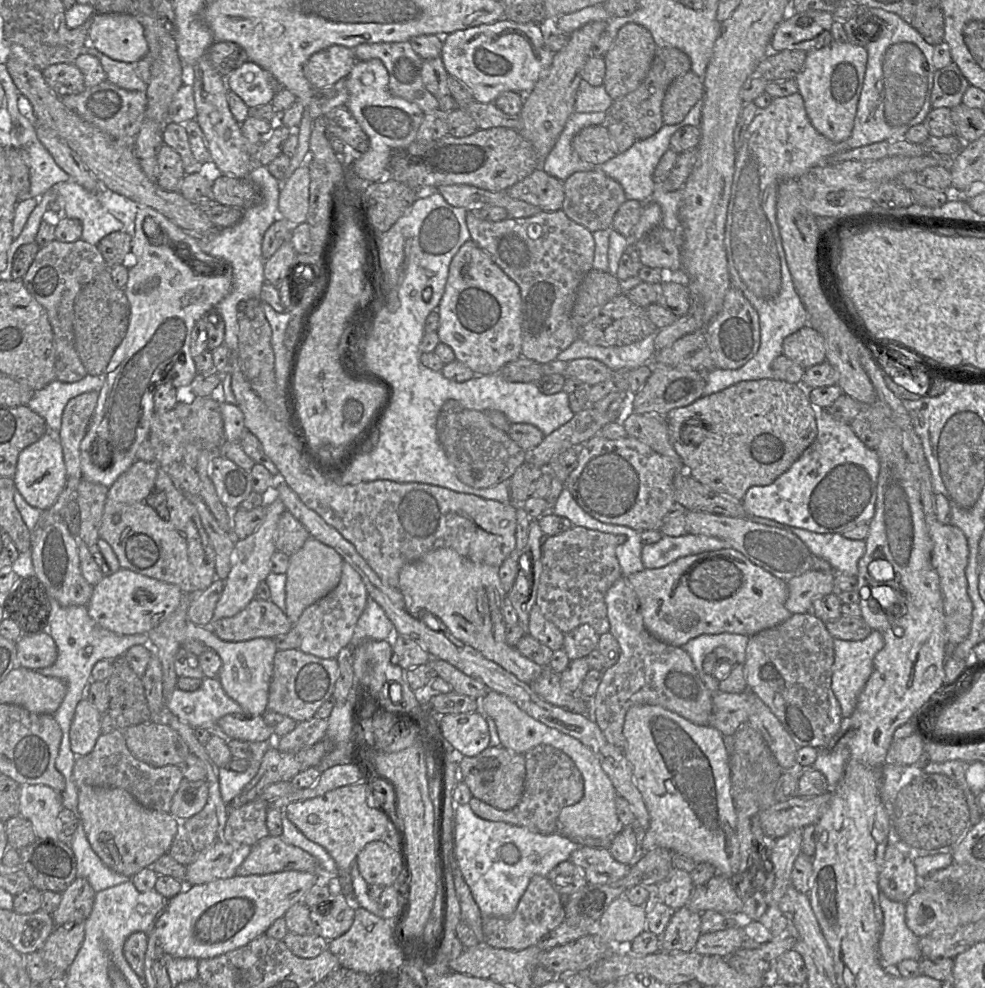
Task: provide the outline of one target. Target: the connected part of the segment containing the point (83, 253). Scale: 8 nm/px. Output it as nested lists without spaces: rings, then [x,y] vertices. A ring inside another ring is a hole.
[[[81,238],[74,242],[53,240],[39,249],[22,278],[27,290],[46,310],[53,330],[55,380],[74,383],[88,374],[75,347],[74,302],[80,290],[105,269],[107,265],[97,245],[89,244]]]

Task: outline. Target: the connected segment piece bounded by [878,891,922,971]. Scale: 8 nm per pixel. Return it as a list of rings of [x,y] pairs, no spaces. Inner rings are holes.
[[[881,891],[879,902],[883,912],[883,930],[878,944],[880,965],[895,971],[896,965],[904,959],[920,960],[920,937],[907,927],[905,903],[892,901]]]

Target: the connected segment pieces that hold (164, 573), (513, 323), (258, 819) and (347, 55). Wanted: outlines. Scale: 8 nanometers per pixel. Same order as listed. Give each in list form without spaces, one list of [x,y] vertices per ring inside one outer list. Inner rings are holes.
[[[136,460],[109,488],[99,537],[112,547],[121,568],[176,585],[184,594],[200,593],[216,579],[215,552],[196,506],[190,497],[174,484],[167,470],[155,461]],[[153,491],[165,492],[169,510],[168,520],[163,520],[148,504],[148,497]]]
[[[472,239],[460,247],[450,263],[445,291],[437,311],[440,342],[450,346],[456,360],[467,365],[475,375],[499,373],[506,363],[521,356],[520,288]]]
[[[255,799],[241,807],[229,808],[223,841],[253,846],[269,835],[266,814],[269,802]]]
[[[332,45],[314,53],[305,63],[303,72],[314,89],[322,89],[345,79],[356,61],[352,49]]]

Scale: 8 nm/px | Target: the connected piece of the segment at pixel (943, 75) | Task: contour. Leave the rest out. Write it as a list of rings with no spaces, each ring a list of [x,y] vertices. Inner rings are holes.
[[[954,62],[936,70],[931,93],[932,108],[952,109],[958,106],[962,103],[963,95],[969,85],[968,80]]]

